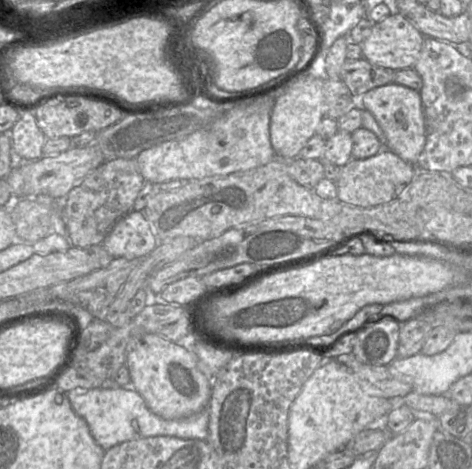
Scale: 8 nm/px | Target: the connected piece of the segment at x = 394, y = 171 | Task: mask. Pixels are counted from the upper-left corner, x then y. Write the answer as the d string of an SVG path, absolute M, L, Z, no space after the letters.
M383 148L379 153L366 159L352 158L340 168L336 180L337 199L358 207L370 208L395 199L414 177L414 165L403 160L392 151Z

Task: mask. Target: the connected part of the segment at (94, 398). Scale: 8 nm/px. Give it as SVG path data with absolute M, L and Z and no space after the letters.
M104 385L92 389L73 389L66 393L74 412L86 422L92 437L104 450L125 441L151 436L208 438L208 407L185 417L164 419L147 407L143 397L131 385Z

